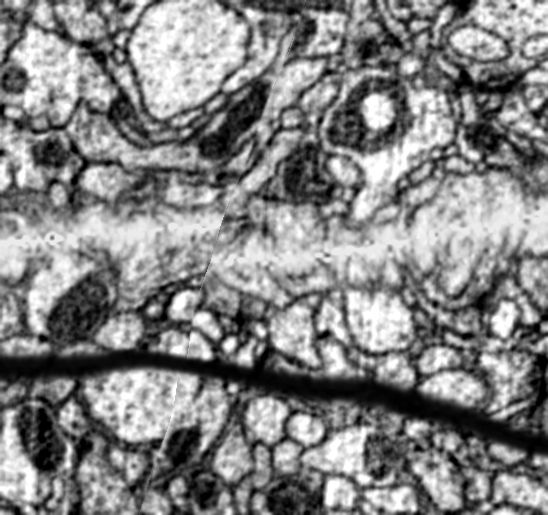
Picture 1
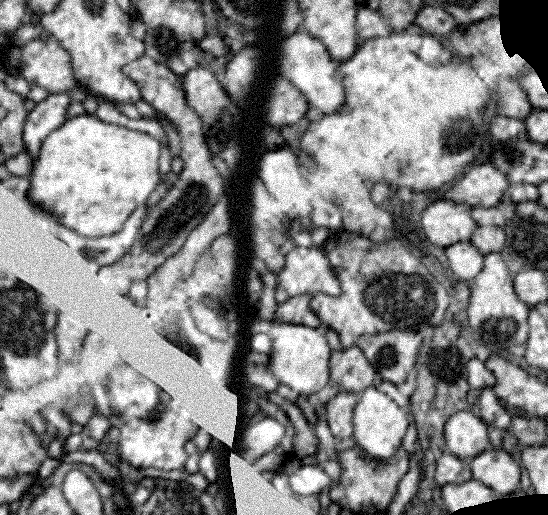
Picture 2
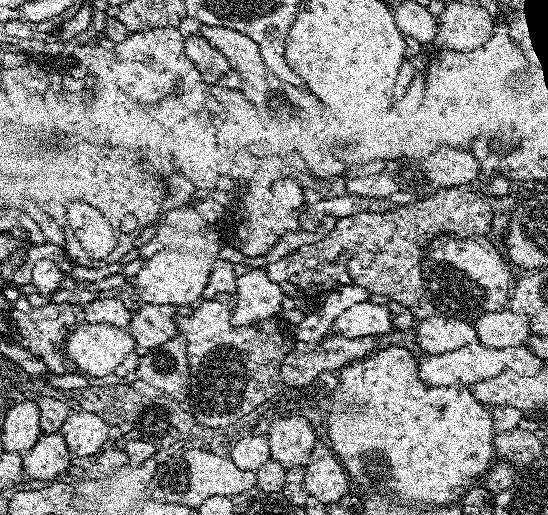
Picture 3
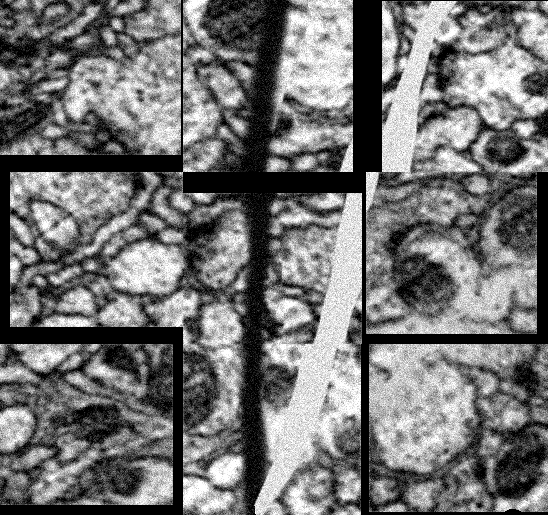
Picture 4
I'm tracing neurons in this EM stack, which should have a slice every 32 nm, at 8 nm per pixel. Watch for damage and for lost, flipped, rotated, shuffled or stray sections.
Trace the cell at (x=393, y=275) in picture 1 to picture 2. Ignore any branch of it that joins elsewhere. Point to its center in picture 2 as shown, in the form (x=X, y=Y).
(x=255, y=364)

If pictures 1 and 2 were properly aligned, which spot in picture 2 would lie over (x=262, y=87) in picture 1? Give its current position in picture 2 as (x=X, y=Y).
(x=145, y=245)

